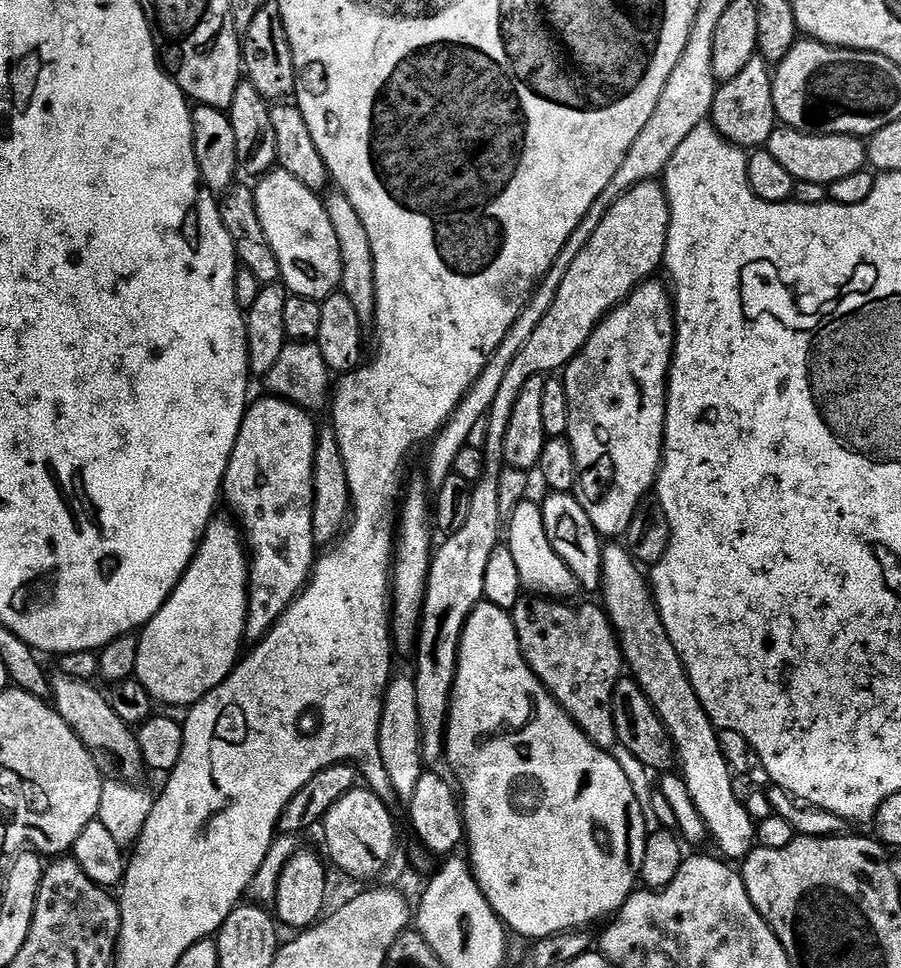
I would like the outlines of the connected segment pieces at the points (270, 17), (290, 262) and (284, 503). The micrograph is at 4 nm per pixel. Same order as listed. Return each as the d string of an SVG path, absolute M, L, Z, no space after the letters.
M269 2L254 14L248 28L242 32L242 68L249 83L269 102L284 102L297 91L296 63L288 35L282 22L279 3Z
M281 167L259 177L257 184L258 218L262 218L266 238L274 246L284 287L291 295L324 301L340 288L342 278L342 250L325 201Z
M264 394L261 400L253 399L244 414L224 475L223 495L226 500L228 496L228 504L233 512L231 515L238 521L250 549L250 601L246 636L252 642L263 640L278 618L282 618L284 611L296 601L312 579L318 559L318 537L314 534L314 458L318 424L311 419L315 420L300 405L275 394Z

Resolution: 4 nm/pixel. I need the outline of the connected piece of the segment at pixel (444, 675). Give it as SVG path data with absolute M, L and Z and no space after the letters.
M656 180L642 182L610 206L606 218L602 218L582 254L578 254L578 258L570 264L570 270L566 270L566 278L554 296L554 306L550 306L546 318L538 324L538 330L530 334L530 342L526 342L522 354L518 354L518 358L510 364L510 370L506 370L506 378L502 378L502 387L498 389L483 429L484 476L473 483L474 498L470 502L466 526L447 537L441 548L439 545L435 549L432 568L428 572L424 614L420 618L418 633L420 670L414 674L425 765L436 766L439 760L445 759L452 691L456 685L464 628L472 611L484 600L486 566L502 542L506 518L502 514L502 505L498 503L498 486L505 467L506 430L510 426L510 414L514 414L514 406L522 394L522 386L526 386L530 378L556 374L567 368L604 317L628 299L636 287L657 275L656 267L659 269L664 262L671 217L668 195L664 193L663 183Z

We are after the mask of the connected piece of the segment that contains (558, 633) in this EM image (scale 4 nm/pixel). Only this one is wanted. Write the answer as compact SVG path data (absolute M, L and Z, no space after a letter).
M524 594L511 614L520 649L534 674L599 748L612 750L620 739L614 726L614 694L626 661L607 611L596 604L575 608L572 602Z

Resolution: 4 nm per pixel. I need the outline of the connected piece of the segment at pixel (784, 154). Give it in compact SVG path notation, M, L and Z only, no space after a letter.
M777 126L770 134L766 145L766 151L774 154L774 158L778 158L778 162L782 162L782 166L786 166L786 170L790 170L790 174L797 181L805 180L806 182L814 182L830 186L836 180L846 178L850 174L854 174L866 164L866 144L861 137L858 136L818 136L811 132L799 132L797 128L787 126Z

